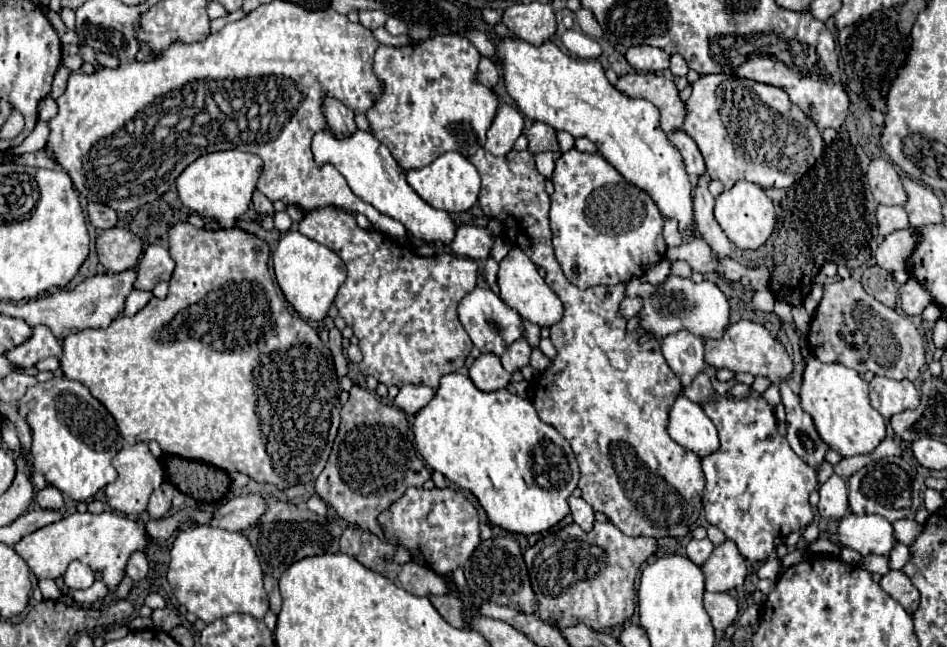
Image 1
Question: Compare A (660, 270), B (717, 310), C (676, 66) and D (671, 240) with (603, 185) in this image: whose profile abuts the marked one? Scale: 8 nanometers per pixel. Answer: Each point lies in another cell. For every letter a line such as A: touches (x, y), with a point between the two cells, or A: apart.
A: touches (652, 266)
B: touches (633, 278)
C: apart
D: touches (663, 235)

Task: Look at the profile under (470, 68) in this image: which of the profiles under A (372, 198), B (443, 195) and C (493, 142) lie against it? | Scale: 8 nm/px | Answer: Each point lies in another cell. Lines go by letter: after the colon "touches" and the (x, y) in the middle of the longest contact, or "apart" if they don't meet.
A: touches (389, 150)
B: touches (438, 156)
C: touches (490, 124)

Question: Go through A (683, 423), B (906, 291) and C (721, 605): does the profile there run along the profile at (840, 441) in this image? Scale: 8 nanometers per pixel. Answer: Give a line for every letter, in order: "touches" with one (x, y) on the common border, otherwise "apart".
A: apart
B: apart
C: apart

